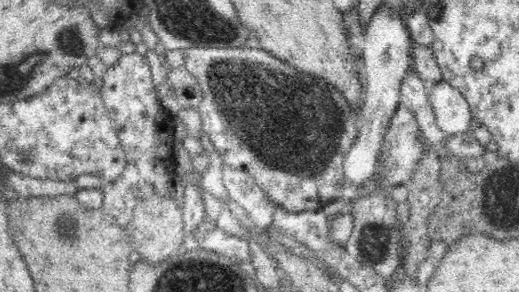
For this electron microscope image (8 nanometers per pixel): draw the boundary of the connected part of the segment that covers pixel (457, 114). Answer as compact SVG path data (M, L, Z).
M440 81L433 84L429 99L434 107L437 125L444 134L452 136L469 130L470 121L474 118L461 91Z

